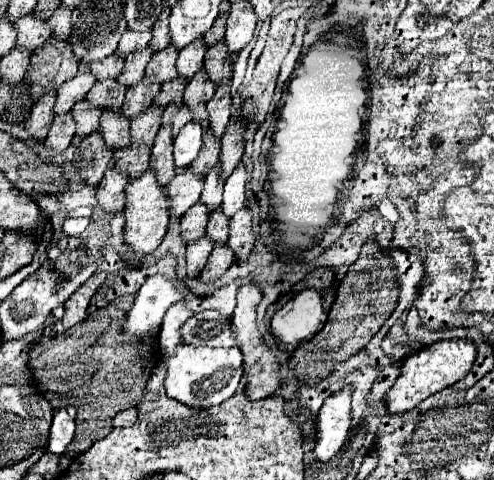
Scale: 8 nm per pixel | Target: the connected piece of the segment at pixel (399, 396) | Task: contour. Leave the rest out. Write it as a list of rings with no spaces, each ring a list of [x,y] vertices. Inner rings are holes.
[[[466,338],[442,340],[442,342],[436,342],[432,346],[420,348],[418,352],[410,354],[402,366],[400,378],[396,380],[394,388],[390,388],[390,392],[388,392],[388,410],[392,414],[412,410],[428,396],[432,396],[432,394],[452,386],[454,382],[462,380],[470,372],[472,364],[476,360],[476,354],[478,354],[476,344],[472,340],[466,340]]]

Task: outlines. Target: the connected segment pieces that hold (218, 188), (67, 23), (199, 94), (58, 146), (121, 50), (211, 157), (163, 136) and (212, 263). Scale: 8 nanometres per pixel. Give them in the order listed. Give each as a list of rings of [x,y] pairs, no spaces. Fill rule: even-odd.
[[[218,162],[218,164],[206,174],[206,186],[204,186],[204,192],[202,192],[202,196],[200,196],[200,200],[210,208],[210,212],[222,204],[224,180],[220,178],[220,172],[222,172],[222,166],[220,166],[220,162]]]
[[[58,6],[54,10],[54,14],[48,18],[48,24],[52,26],[54,34],[60,38],[60,40],[66,40],[68,34],[70,34],[70,28],[72,28],[72,8],[64,8],[64,6]]]
[[[202,68],[200,72],[196,72],[190,82],[186,84],[186,92],[184,92],[184,102],[190,106],[192,114],[196,120],[206,120],[208,112],[206,112],[206,104],[208,100],[214,96],[216,86],[212,84],[212,80],[208,78],[206,70]]]
[[[66,112],[66,114],[60,114],[54,118],[50,132],[44,140],[52,148],[52,154],[60,154],[68,148],[68,144],[72,142],[72,136],[74,136],[74,126],[76,124],[72,120],[72,112]]]
[[[152,28],[144,30],[144,32],[134,32],[134,30],[126,30],[120,44],[118,44],[118,56],[126,58],[130,52],[136,52],[138,48],[144,48],[150,42],[152,36]]]
[[[208,128],[204,132],[204,144],[202,144],[202,150],[198,152],[198,158],[190,164],[190,168],[198,174],[206,174],[220,158],[220,140],[214,136],[214,132]]]
[[[164,124],[154,140],[152,146],[152,158],[150,166],[154,168],[158,182],[162,186],[168,186],[170,180],[176,176],[174,170],[174,158],[172,158],[172,124]]]
[[[216,244],[204,270],[200,272],[200,280],[202,282],[212,282],[216,278],[220,278],[234,262],[234,250],[228,244]]]

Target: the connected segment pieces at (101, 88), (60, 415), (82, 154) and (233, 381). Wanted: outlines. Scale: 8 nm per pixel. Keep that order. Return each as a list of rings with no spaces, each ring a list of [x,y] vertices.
[[[102,80],[102,82],[96,82],[92,86],[86,100],[90,100],[90,104],[102,106],[104,110],[108,110],[108,108],[120,110],[126,90],[128,90],[128,86],[120,84],[118,80]]]
[[[58,410],[54,420],[52,420],[52,428],[50,428],[50,444],[48,444],[48,452],[54,452],[58,456],[64,454],[66,446],[72,442],[74,438],[74,418],[68,416],[68,412]]]
[[[96,130],[80,142],[72,164],[78,168],[80,176],[90,182],[90,186],[96,186],[102,180],[106,168],[114,166],[114,150],[106,146],[100,130]]]
[[[178,344],[174,354],[168,358],[168,370],[164,378],[166,394],[182,404],[190,404],[190,408],[210,408],[214,404],[222,404],[222,400],[230,398],[242,378],[242,350],[240,348],[208,348],[208,346],[190,346],[190,344]]]

